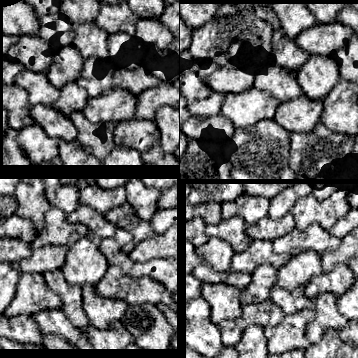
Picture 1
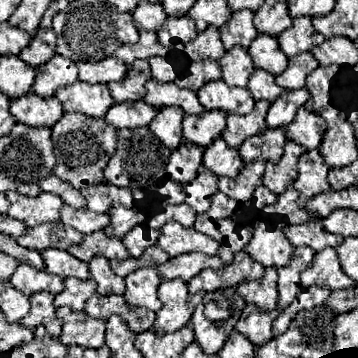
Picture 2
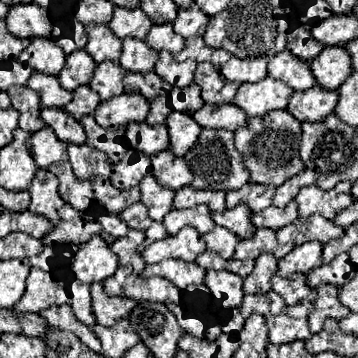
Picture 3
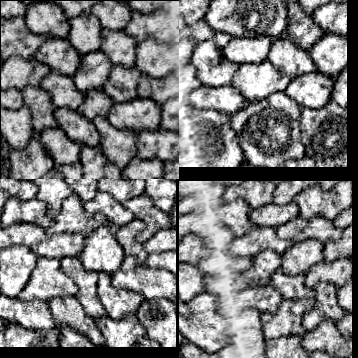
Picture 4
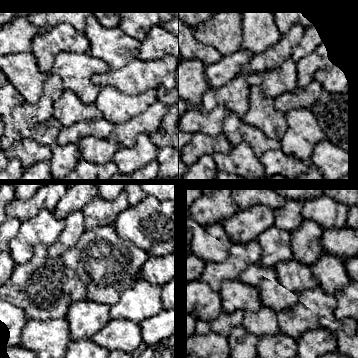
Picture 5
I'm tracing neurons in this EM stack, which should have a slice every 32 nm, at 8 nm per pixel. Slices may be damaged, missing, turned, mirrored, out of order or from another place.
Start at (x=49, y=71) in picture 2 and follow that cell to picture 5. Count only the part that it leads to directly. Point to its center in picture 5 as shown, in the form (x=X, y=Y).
(x=117, y=334)

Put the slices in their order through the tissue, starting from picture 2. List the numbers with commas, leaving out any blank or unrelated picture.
2, 3, 1, 4, 5

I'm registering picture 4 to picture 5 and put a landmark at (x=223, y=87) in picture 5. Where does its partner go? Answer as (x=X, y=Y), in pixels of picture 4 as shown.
(x=74, y=232)

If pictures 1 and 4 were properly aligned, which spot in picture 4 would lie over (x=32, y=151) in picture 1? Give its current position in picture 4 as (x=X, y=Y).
(x=54, y=152)

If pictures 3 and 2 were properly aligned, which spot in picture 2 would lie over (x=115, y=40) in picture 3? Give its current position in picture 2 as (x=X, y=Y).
(x=227, y=29)

